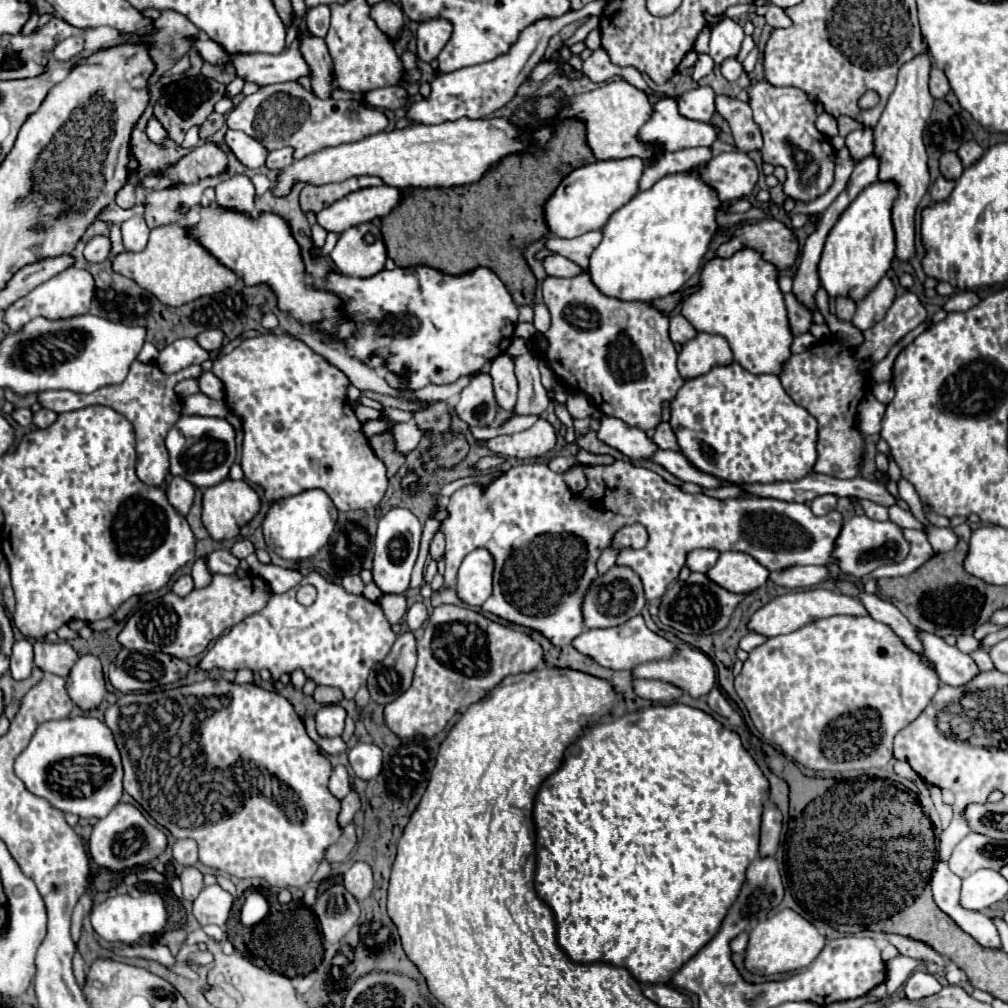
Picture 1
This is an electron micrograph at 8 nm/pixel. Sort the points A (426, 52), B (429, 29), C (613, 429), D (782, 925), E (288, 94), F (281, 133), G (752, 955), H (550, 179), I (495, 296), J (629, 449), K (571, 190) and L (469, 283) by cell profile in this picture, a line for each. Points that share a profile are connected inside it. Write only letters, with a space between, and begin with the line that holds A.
A B
C J
D G
E F
H
I L
K

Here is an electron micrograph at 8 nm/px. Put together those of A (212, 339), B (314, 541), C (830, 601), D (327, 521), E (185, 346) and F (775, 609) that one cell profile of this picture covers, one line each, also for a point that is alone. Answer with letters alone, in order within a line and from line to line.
A
B D
C F
E

